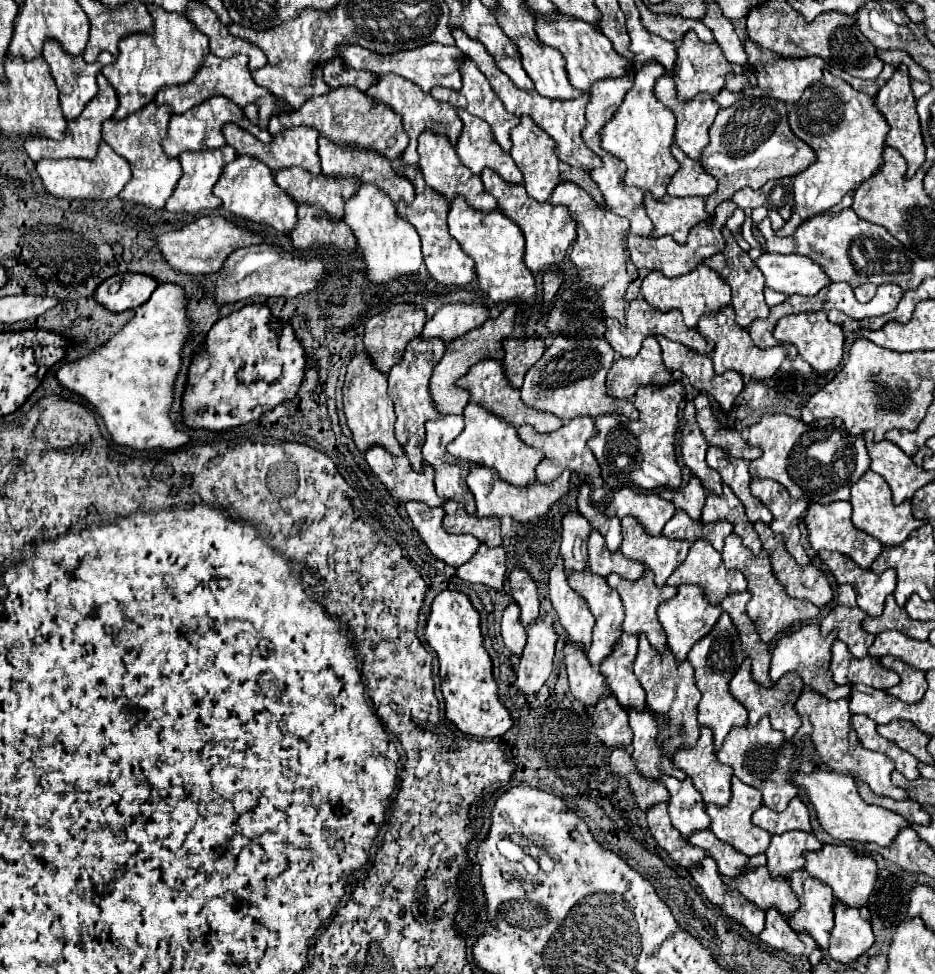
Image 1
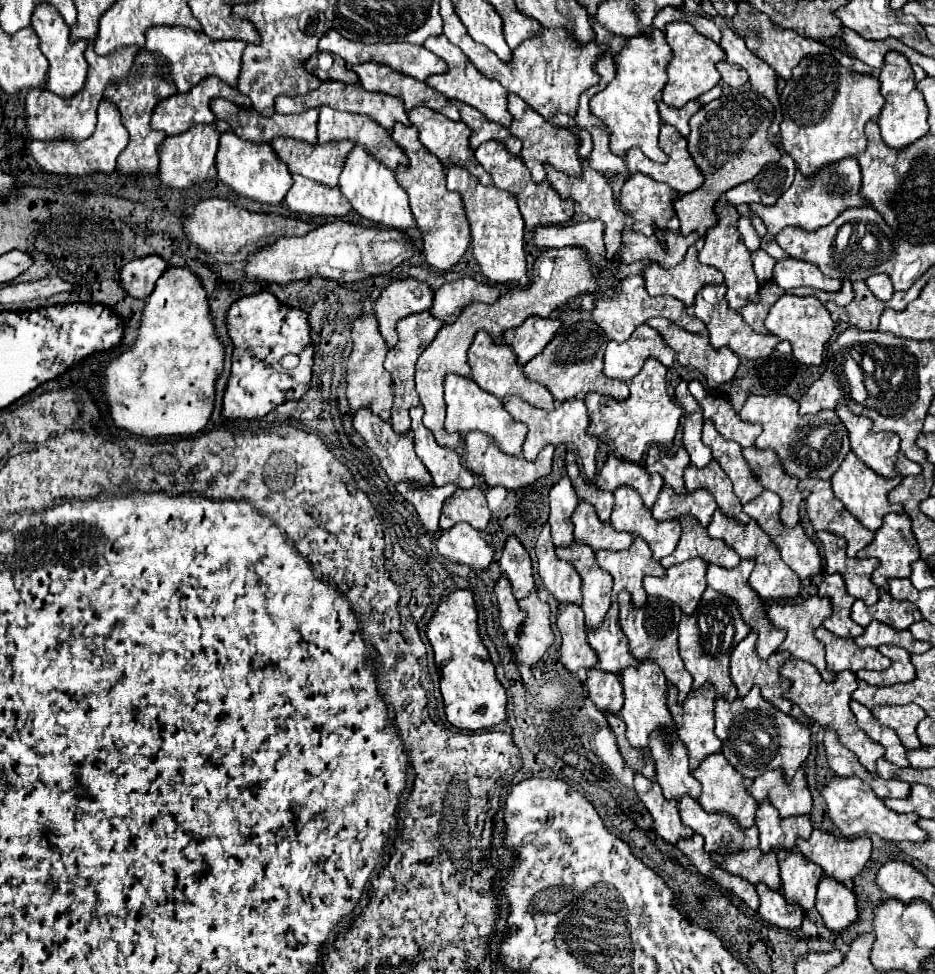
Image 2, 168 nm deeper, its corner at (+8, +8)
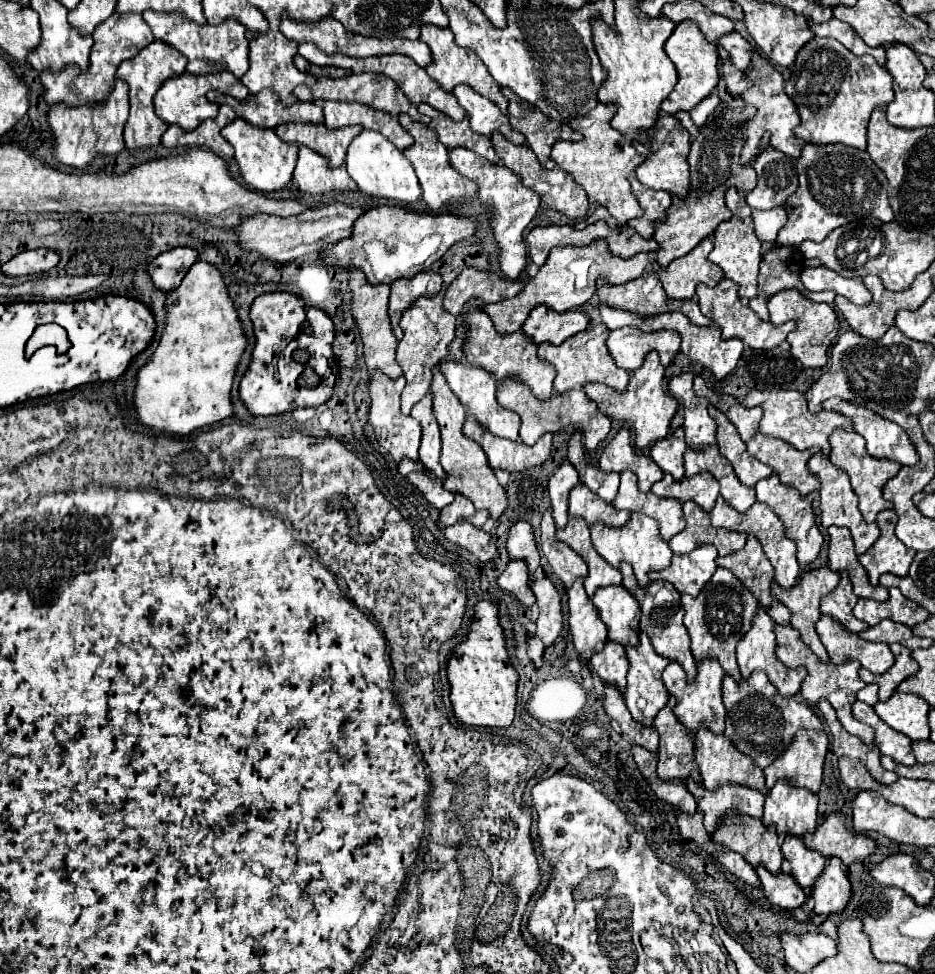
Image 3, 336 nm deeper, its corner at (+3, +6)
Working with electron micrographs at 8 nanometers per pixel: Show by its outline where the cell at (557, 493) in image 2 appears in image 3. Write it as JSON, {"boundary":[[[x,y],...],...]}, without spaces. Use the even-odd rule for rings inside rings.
{"boundary":[[[562,462],[560,470],[554,472],[554,476],[548,480],[548,492],[552,500],[552,516],[558,528],[564,528],[568,524],[568,498],[570,490],[578,484],[578,472],[570,462]]]}

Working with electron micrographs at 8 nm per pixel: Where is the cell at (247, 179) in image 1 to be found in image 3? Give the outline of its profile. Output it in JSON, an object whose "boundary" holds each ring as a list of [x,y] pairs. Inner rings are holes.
{"boundary":[[[236,118],[232,124],[222,128],[222,136],[232,144],[234,148],[234,158],[238,162],[240,168],[240,176],[244,178],[244,182],[260,192],[278,192],[284,190],[288,186],[288,182],[292,180],[292,172],[296,166],[296,158],[298,158],[298,146],[294,144],[286,144],[282,142],[274,130],[262,130],[256,128],[248,122],[244,122],[242,118]]]}

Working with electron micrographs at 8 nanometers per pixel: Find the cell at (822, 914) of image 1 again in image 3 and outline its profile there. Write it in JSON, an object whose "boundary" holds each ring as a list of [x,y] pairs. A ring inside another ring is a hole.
{"boundary":[[[786,836],[782,842],[782,854],[790,862],[790,874],[802,888],[812,888],[816,878],[822,874],[826,858],[816,850],[804,846],[802,838]]]}

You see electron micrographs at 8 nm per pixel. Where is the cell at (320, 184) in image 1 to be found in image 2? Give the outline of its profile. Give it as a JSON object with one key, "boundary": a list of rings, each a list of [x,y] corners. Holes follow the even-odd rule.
{"boundary":[[[277,136],[271,140],[277,156],[287,164],[289,172],[301,174],[325,186],[335,186],[341,174],[347,152],[355,146],[353,140],[335,140],[329,144],[305,144],[303,140],[293,140]]]}

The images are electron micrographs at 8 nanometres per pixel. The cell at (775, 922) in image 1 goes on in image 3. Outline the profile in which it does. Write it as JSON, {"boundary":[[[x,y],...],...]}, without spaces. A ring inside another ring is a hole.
{"boundary":[[[756,870],[762,888],[764,888],[764,896],[772,906],[778,906],[782,910],[794,910],[800,908],[806,902],[806,894],[804,890],[794,882],[794,878],[790,878],[790,874],[776,874],[770,876],[768,870]]]}

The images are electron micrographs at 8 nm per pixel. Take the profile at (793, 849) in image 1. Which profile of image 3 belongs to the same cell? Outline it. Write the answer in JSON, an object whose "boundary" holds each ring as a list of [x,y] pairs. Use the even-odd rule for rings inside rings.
{"boundary":[[[776,782],[770,790],[762,824],[774,826],[778,834],[790,834],[802,838],[816,830],[818,820],[818,796],[808,790],[794,788],[788,782]]]}

